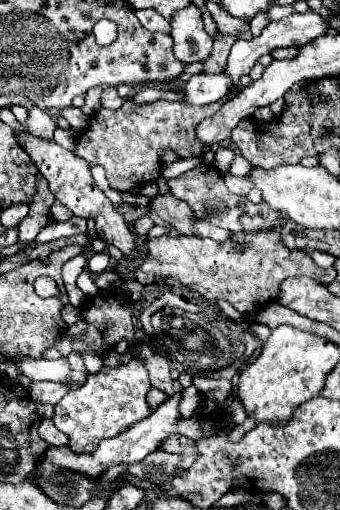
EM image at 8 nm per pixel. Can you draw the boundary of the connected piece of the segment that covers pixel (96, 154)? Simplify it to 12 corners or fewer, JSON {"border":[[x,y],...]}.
{"border":[[125,101],[99,109],[75,153],[131,191],[161,157],[203,157],[197,123],[213,105]]}

